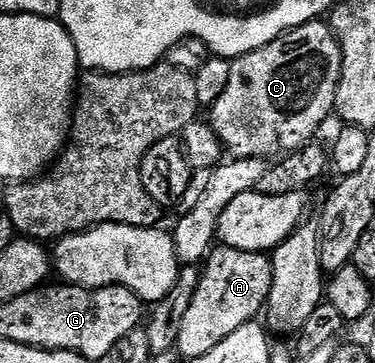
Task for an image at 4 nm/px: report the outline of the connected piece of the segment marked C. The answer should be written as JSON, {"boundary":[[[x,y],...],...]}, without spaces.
{"boundary":[[[321,19],[309,21],[236,58],[231,79],[208,110],[207,120],[234,158],[277,159],[316,138],[321,124],[334,112],[340,78],[341,47],[332,28]]]}

